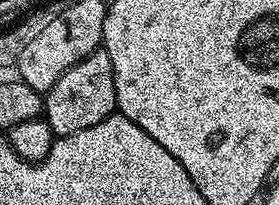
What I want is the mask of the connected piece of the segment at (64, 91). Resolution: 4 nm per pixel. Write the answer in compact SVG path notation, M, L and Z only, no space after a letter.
M104 49L92 51L87 57L83 57L83 61L71 65L71 69L67 69L67 73L63 73L63 77L59 77L59 81L55 81L55 85L51 85L51 89L43 95L43 118L49 122L54 136L57 137L79 133L79 129L91 129L91 125L99 125L99 121L116 111L115 73L111 57Z

